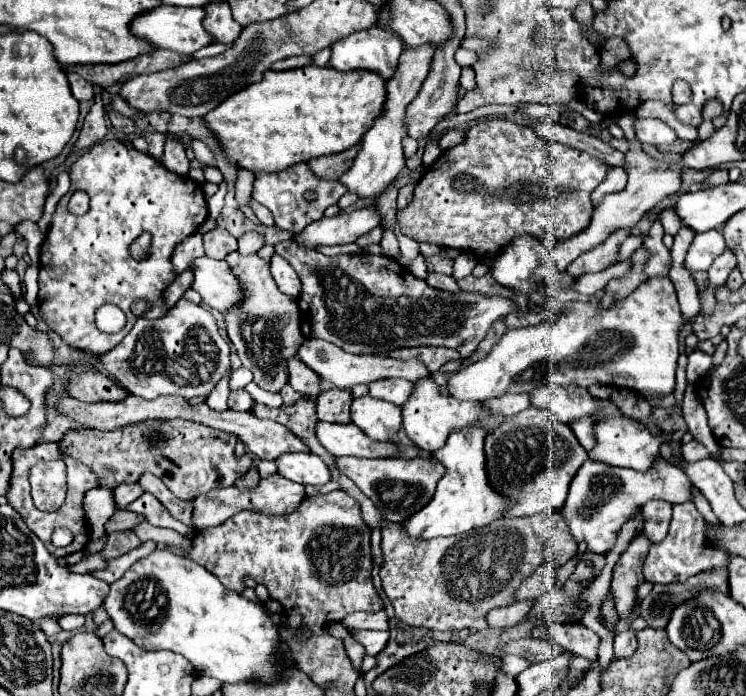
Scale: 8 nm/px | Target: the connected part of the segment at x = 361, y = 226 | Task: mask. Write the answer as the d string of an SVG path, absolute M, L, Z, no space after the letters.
M377 205L359 207L351 213L341 213L337 217L323 217L305 229L305 233L297 233L293 239L305 247L317 245L345 245L355 243L357 237L369 233L371 229L383 223L383 215Z

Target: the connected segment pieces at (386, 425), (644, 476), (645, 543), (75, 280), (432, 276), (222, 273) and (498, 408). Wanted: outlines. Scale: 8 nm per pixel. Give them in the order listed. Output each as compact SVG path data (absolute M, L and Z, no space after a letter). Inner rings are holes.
M371 395L353 399L351 419L367 437L373 437L375 441L391 441L403 421L401 407L383 399L373 399Z
M587 459L571 481L569 497L555 513L563 517L575 543L587 543L591 553L607 553L613 549L617 533L625 521L633 519L635 513L651 499L663 499L671 505L687 503L693 499L693 485L689 477L667 459L657 461L649 473L637 473L635 469L621 469Z
M641 531L637 533L629 547L621 553L617 565L613 567L613 577L611 577L611 589L613 589L613 597L615 597L615 607L617 613L621 617L631 615L637 595L635 589L637 585L643 581L643 561L645 561L645 553L649 551L651 541L647 539L647 535Z
M103 139L97 145L93 145L85 155L81 155L71 167L71 193L61 197L57 203L57 209L51 217L47 237L41 245L41 271L39 271L39 315L47 323L47 327L61 335L61 339L75 349L91 351L95 355L103 355L115 345L121 343L125 335L107 335L101 333L95 325L95 309L113 303L121 307L127 315L125 333L135 325L137 317L131 313L131 303L135 299L145 299L153 305L151 311L147 311L145 319L159 319L167 315L167 305L163 303L163 291L173 283L177 277L171 257L175 247L189 235L193 235L199 225L207 219L207 201L203 195L203 189L199 183L195 183L189 177L181 177L177 173L167 171L159 161L149 157L147 153L141 153L137 149L129 149L121 145L117 139ZM75 191L85 191L91 199L91 209L87 215L77 217L67 211L67 203ZM151 233L151 247L149 255L143 261L135 261L129 253L129 245L141 235Z
M429 273L427 283L435 289L445 289L445 291L459 291L459 285L455 283L453 277L443 275L443 273Z
M199 257L191 263L191 269L195 273L193 289L203 297L205 305L219 313L243 305L245 289L225 261Z
M519 393L519 395L505 395L505 397L499 397L499 399L493 399L493 401L485 401L483 405L489 405L489 409L493 409L495 413L505 413L507 415L515 415L523 409L527 409L531 405L529 401L529 393Z

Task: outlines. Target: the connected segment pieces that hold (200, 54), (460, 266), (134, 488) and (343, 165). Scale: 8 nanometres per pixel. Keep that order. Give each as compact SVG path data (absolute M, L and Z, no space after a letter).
M212 43L211 45L196 51L191 55L191 57L193 57L193 60L198 60L206 57L216 56L226 51L230 46L230 44L226 45L221 43Z
M461 253L461 255L455 259L455 265L453 265L453 271L455 271L453 277L459 281L459 279L471 275L475 263L477 263L477 261L473 261L473 257L465 257L465 253Z
M123 483L123 485L115 487L115 489L113 489L113 493L115 493L117 507L119 507L119 509L125 509L131 501L135 501L137 497L141 497L141 495L143 495L143 489L141 489L141 485L139 485L139 483L131 483L131 485Z
M361 143L353 145L353 147L347 149L347 151L341 151L341 153L337 153L337 155L325 155L325 157L313 159L313 161L309 161L309 167L311 167L311 171L313 171L317 177L335 181L335 179L339 179L339 177L353 165L353 159L355 159L355 155L359 153L359 149L361 149Z

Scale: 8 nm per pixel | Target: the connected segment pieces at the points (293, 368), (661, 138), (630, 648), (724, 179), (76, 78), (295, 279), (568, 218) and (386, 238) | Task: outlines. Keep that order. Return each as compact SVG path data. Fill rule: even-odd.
M291 357L287 361L287 373L289 379L287 383L299 391L301 395L311 395L317 397L321 393L321 379L317 377L317 373L313 373L303 361L299 361L297 357Z
M637 113L631 115L633 117L633 127L635 127L635 137L641 143L651 143L655 147L667 147L669 145L669 133L675 133L667 123L659 121L659 119L641 119L637 117Z
M627 629L615 635L615 655L617 657L629 657L637 651L637 635L635 629Z
M717 169L715 172L710 174L704 182L700 183L701 188L712 187L720 184L725 184L729 181L729 175L727 170Z
M67 73L67 79L69 79L69 85L71 85L71 93L75 99L79 101L89 101L95 97L95 89L91 83L87 83L81 75L77 73Z
M273 255L273 259L271 259L271 273L273 273L275 283L277 283L281 293L285 293L285 295L289 295L293 299L299 297L299 293L301 293L301 279L295 273L295 269L287 265L287 261L283 257Z
M481 119L467 129L461 145L443 151L443 155L425 171L415 187L413 201L397 211L397 223L403 235L433 243L437 247L465 251L477 259L499 255L515 237L527 235L539 239L545 247L555 247L591 223L591 193L605 179L609 165L589 153L551 143L537 137L529 127L507 119Z
M385 229L385 233L383 233L381 249L383 249L383 255L385 255L385 257L395 259L395 257L399 255L399 241L397 241L397 237L395 237L389 229Z

